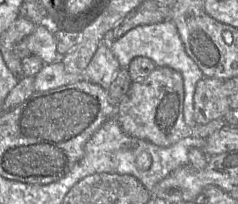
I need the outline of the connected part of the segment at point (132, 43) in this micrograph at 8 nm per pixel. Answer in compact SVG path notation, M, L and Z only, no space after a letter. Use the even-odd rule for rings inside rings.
M172 19L155 24L141 25L131 29L111 44L111 51L117 58L121 69L128 69L134 58L144 56L150 58L157 67L170 67L180 72L184 81L184 119L186 124L190 126L196 124L194 118L194 94L197 82L204 77L204 74L186 53L177 27Z

